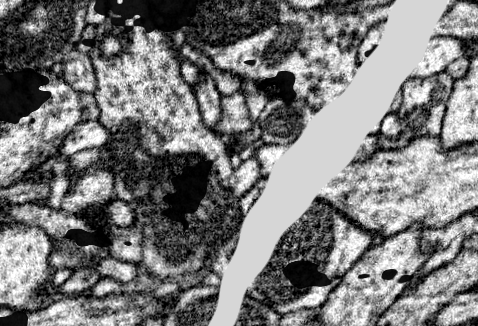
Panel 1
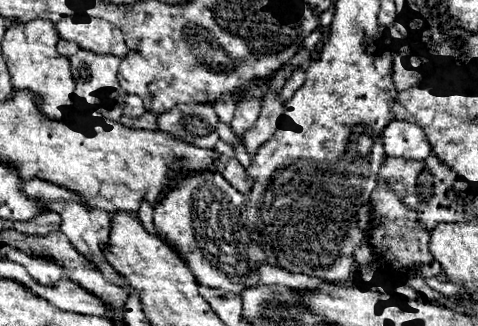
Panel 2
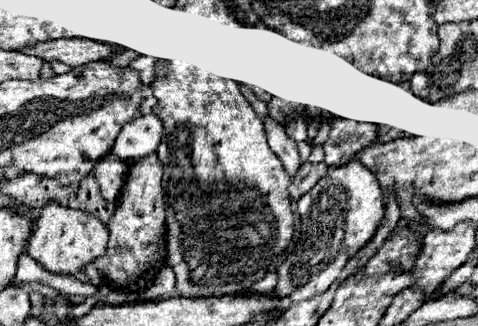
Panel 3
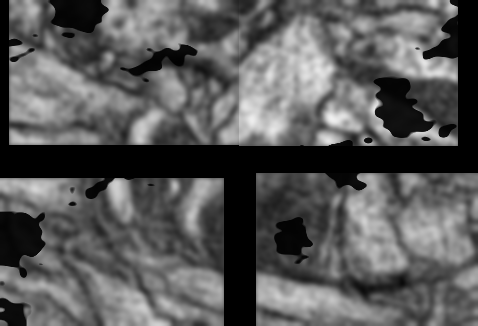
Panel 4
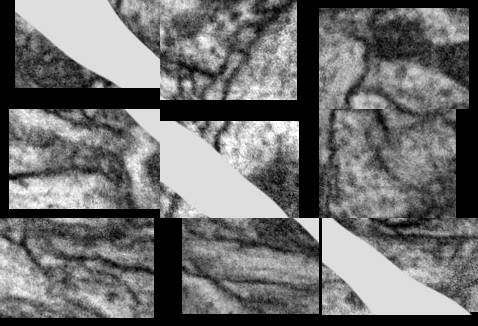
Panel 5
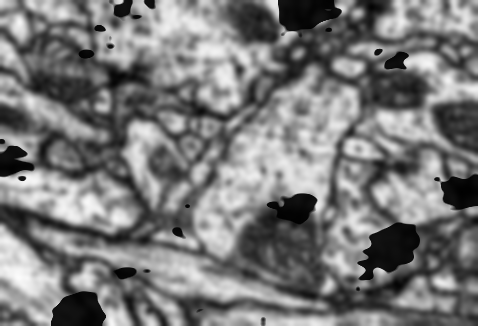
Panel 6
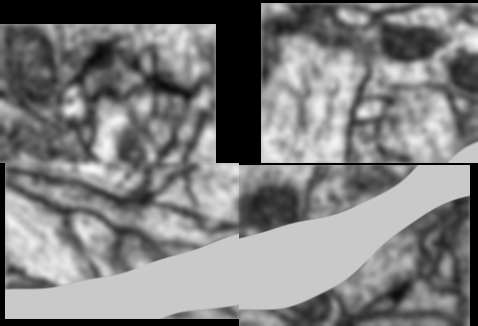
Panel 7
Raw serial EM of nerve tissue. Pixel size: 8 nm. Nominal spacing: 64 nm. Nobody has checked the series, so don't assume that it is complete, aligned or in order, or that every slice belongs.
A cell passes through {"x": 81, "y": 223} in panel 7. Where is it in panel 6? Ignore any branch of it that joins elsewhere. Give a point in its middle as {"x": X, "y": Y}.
{"x": 94, "y": 283}

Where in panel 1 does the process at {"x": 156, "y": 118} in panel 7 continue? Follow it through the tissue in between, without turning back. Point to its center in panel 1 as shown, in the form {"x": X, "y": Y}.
{"x": 241, "y": 180}

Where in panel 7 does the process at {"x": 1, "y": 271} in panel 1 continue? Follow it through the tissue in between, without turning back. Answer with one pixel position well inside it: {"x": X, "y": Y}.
{"x": 421, "y": 119}

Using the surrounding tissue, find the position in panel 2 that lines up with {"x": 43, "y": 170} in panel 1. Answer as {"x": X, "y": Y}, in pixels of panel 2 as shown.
{"x": 444, "y": 173}

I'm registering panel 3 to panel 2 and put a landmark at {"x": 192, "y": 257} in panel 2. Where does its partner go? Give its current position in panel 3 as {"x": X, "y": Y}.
{"x": 342, "y": 269}

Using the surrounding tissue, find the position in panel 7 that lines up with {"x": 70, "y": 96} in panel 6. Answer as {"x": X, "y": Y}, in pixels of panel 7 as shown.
{"x": 41, "y": 102}

